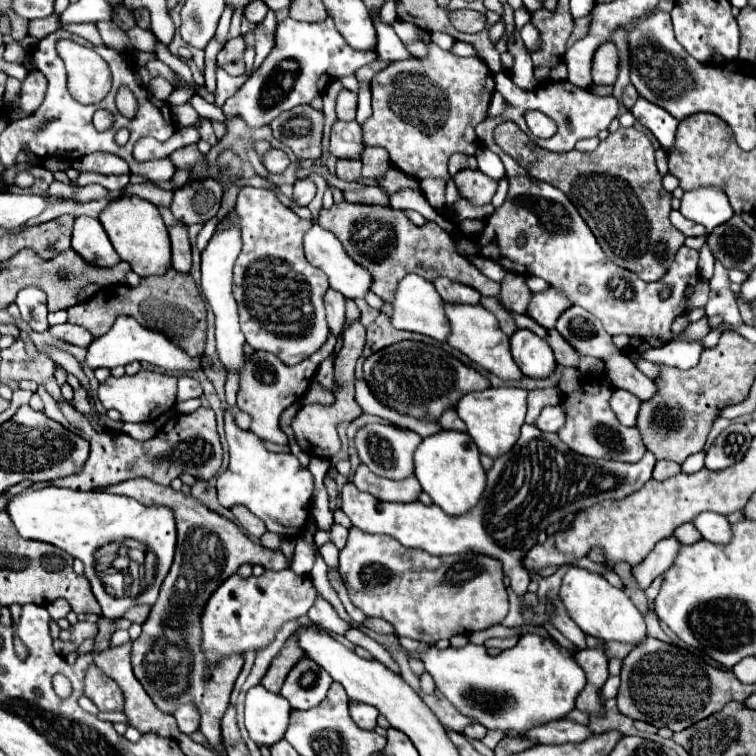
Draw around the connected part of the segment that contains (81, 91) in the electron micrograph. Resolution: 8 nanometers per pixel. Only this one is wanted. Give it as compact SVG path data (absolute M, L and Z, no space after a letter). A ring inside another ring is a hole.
M60 40L56 50L68 70L68 90L78 102L94 104L110 92L110 68L92 48L84 48L72 40Z

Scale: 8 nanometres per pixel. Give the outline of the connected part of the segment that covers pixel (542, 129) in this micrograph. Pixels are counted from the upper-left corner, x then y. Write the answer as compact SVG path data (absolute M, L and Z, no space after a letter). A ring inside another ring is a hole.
M526 112L524 114L524 120L528 124L528 128L532 130L534 136L538 138L550 138L554 132L556 132L556 124L542 112Z

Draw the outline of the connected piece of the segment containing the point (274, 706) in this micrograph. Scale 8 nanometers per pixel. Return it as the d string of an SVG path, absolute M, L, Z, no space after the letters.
M262 684L246 694L246 728L258 746L272 746L278 742L288 726L290 702L282 694L266 690Z

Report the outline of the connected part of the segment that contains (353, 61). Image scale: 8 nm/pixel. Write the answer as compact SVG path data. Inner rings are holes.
M286 18L276 28L278 46L266 56L262 66L250 74L242 88L224 102L222 110L226 122L234 116L240 116L248 128L260 128L278 118L284 110L290 110L298 104L312 102L318 94L324 92L326 84L332 78L350 76L360 66L376 60L376 50L358 52L346 44L342 34L334 28L332 18L324 22L298 22ZM288 60L296 62L296 68L288 66Z

